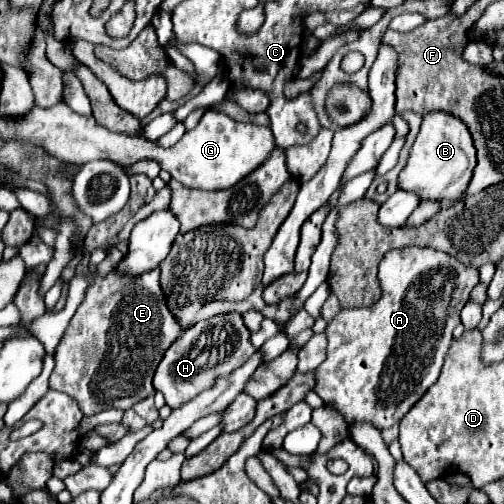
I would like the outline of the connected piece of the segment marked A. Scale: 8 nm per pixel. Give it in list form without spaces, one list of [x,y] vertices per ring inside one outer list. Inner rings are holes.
[[[406,246],[386,252],[378,266],[378,280],[382,288],[378,302],[368,308],[340,310],[328,324],[328,356],[314,370],[314,392],[326,406],[340,412],[348,426],[366,420],[368,424],[374,424],[374,428],[384,430],[398,424],[438,380],[444,356],[452,344],[452,330],[460,324],[460,310],[468,302],[472,288],[478,284],[478,270],[464,266],[440,250]]]

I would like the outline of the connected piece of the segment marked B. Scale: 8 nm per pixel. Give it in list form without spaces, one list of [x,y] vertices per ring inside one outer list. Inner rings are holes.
[[[430,112],[428,116],[424,116],[420,132],[410,148],[406,166],[398,176],[398,188],[416,192],[422,202],[446,200],[446,204],[454,204],[460,198],[464,198],[474,168],[476,168],[476,150],[466,124],[452,114]]]

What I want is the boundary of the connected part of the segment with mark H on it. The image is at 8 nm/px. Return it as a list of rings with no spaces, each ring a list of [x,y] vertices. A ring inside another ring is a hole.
[[[238,312],[218,314],[208,320],[200,320],[186,332],[182,332],[182,336],[176,338],[166,350],[154,374],[154,388],[164,394],[170,408],[178,408],[206,388],[212,388],[218,378],[228,376],[230,372],[234,372],[234,368],[246,364],[246,360],[254,356],[254,350],[256,348],[250,344],[250,332]]]

